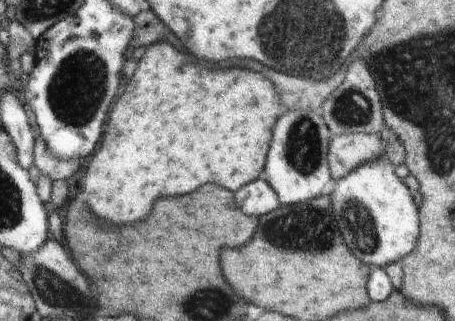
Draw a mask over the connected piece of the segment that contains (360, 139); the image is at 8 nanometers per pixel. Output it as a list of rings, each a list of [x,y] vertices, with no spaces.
[[[339,134],[332,136],[328,147],[330,176],[344,178],[352,169],[384,155],[386,142],[379,134]]]

